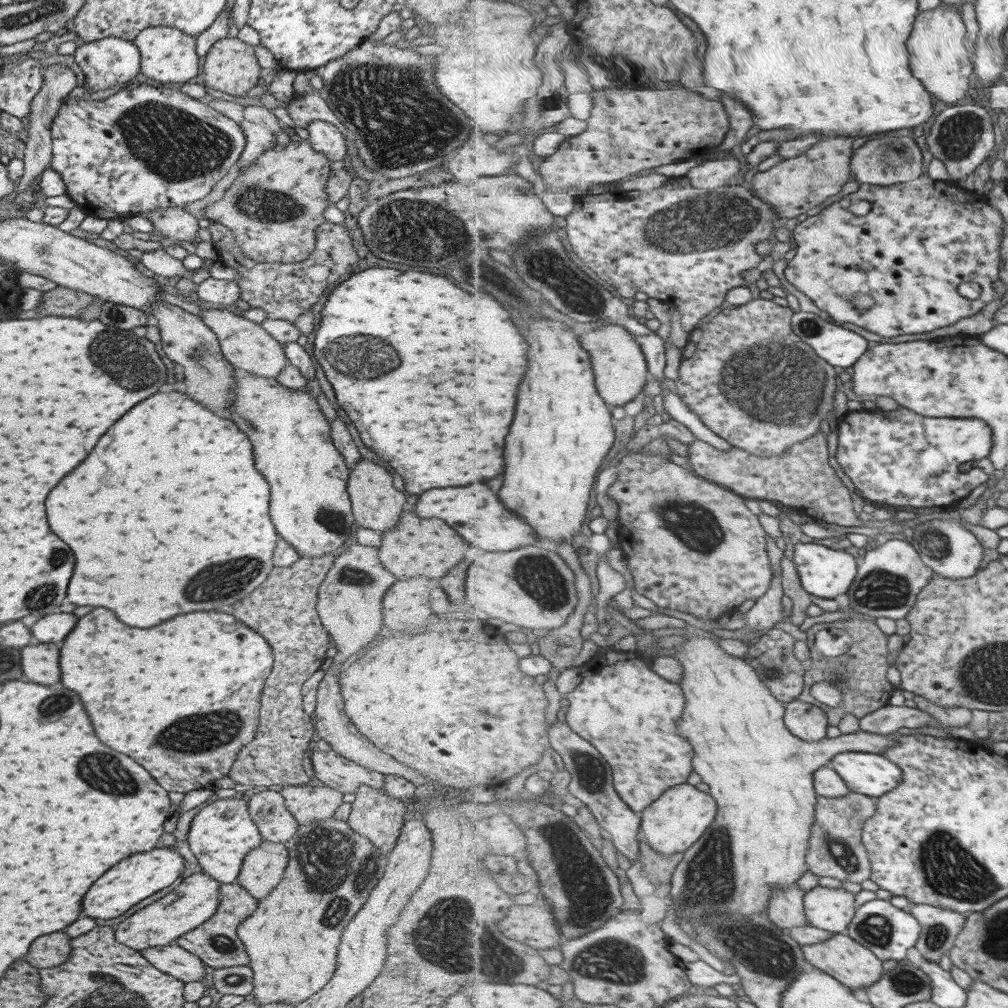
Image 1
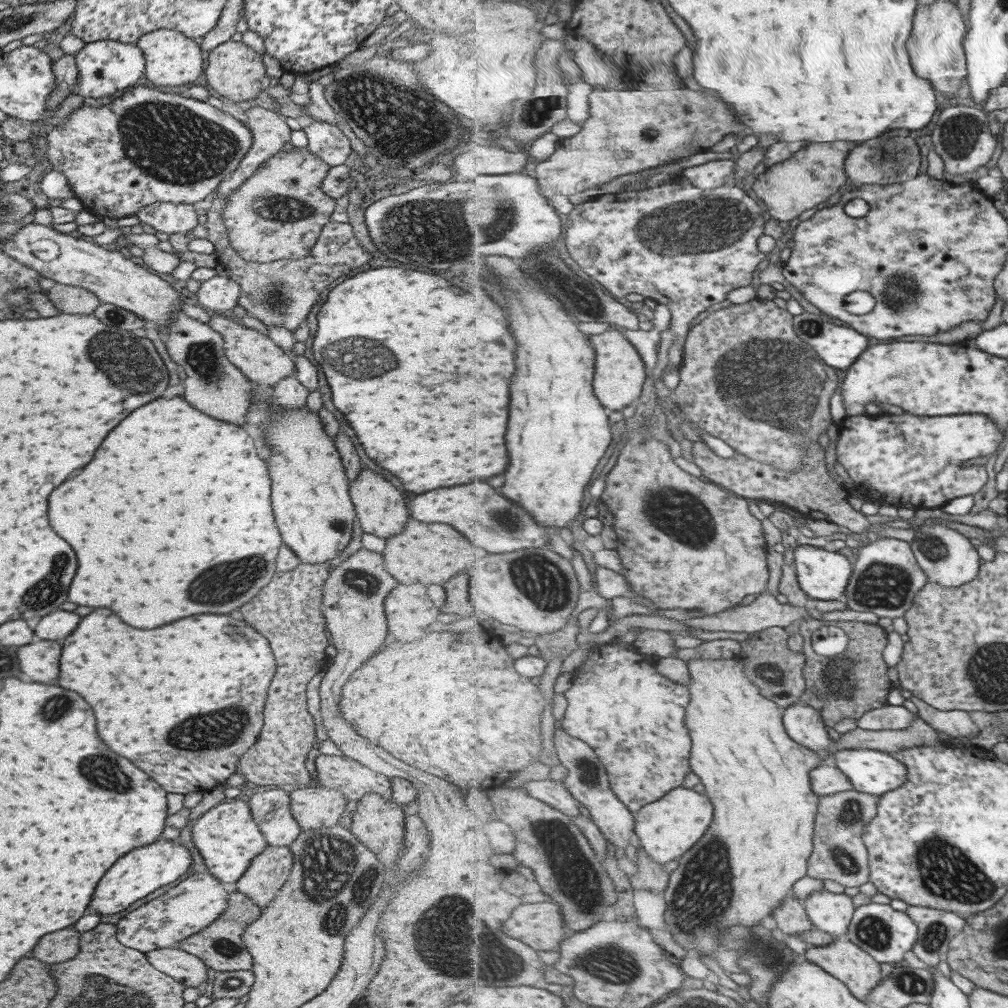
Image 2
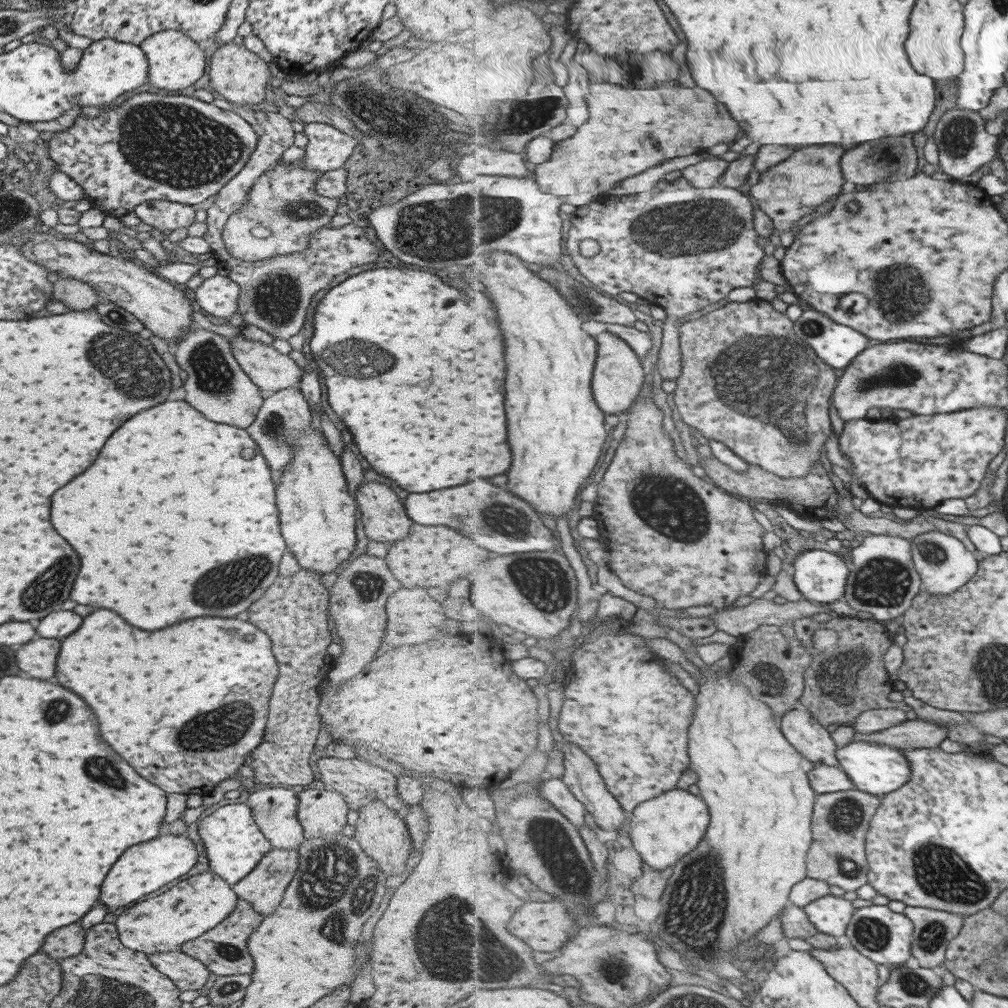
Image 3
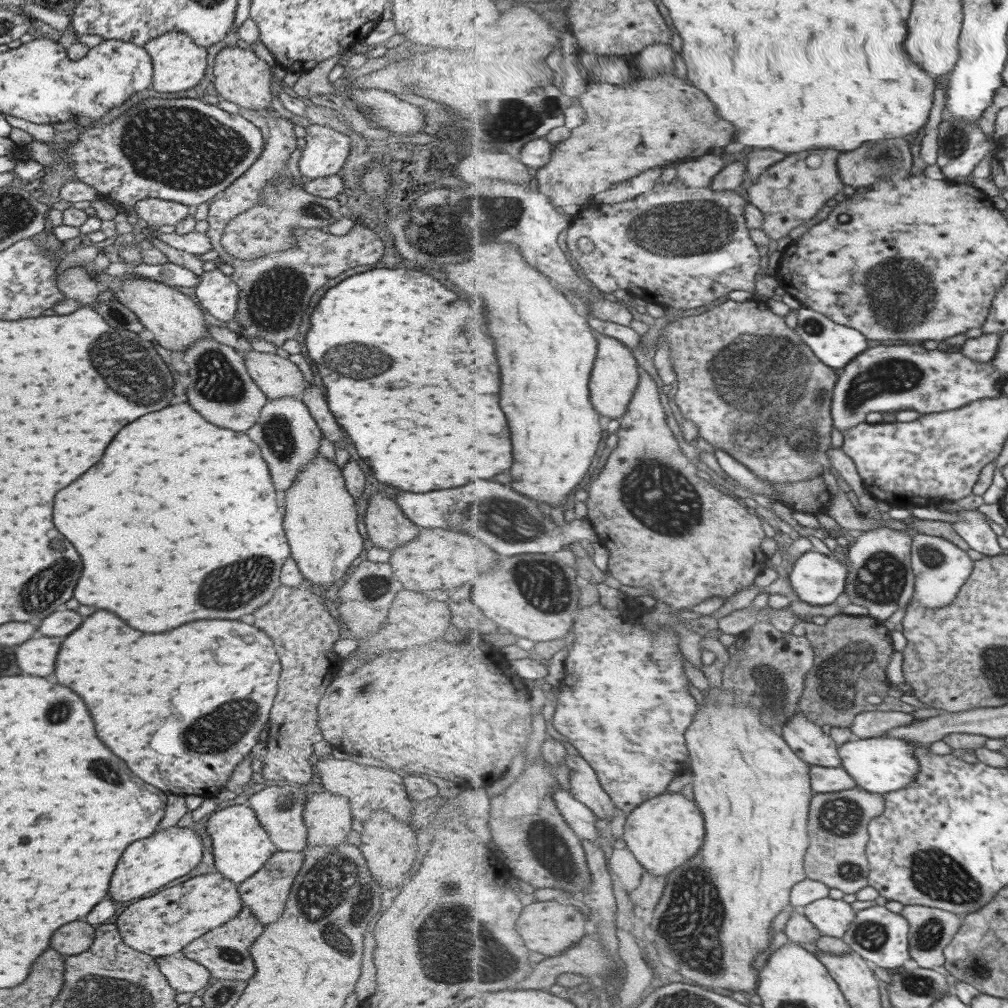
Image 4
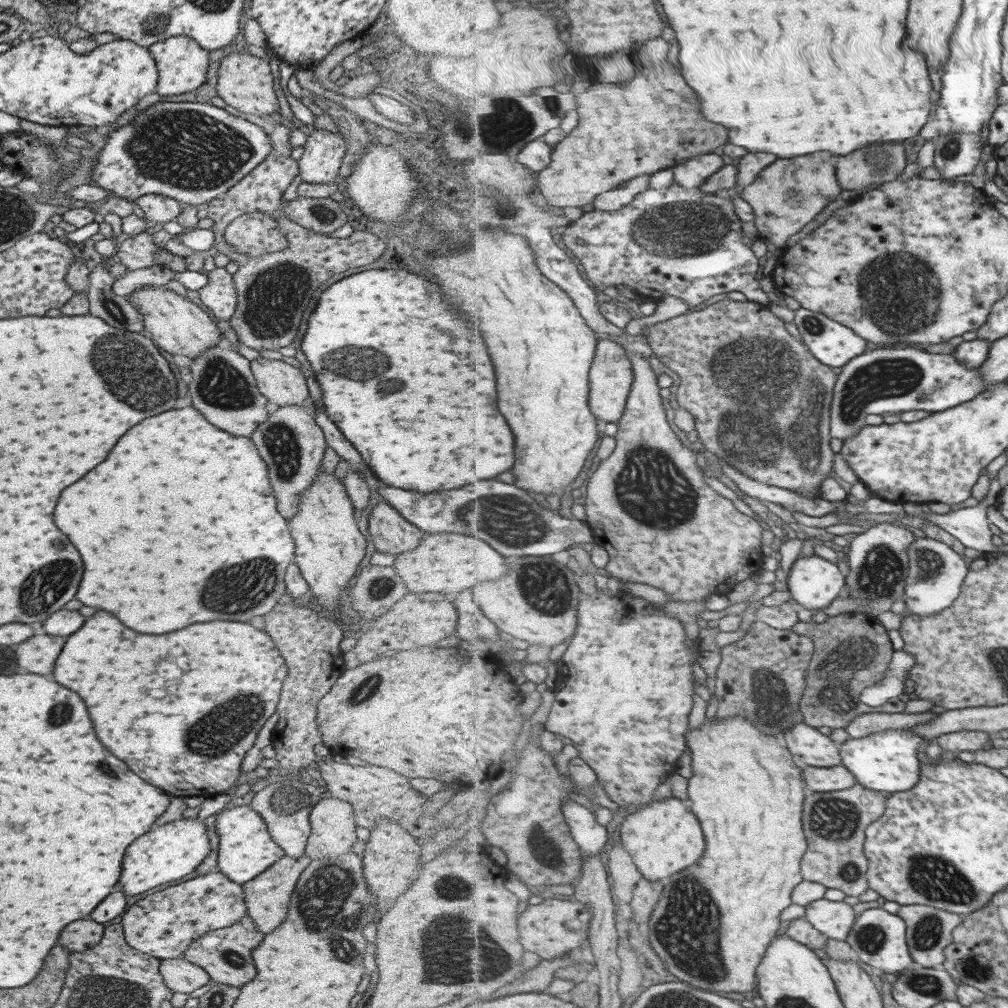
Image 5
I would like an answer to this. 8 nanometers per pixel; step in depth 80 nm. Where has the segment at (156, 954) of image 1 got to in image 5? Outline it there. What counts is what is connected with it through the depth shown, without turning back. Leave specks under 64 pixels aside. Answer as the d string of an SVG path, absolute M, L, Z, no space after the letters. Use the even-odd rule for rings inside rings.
M180 957L160 960L158 971L166 988L177 994L190 994L210 979L203 968Z

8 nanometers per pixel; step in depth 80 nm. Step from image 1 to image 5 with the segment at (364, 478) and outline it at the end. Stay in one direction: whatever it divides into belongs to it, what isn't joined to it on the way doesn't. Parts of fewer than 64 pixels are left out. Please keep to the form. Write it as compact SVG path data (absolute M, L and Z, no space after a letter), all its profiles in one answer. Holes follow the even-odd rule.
M385 502L373 506L369 512L367 530L374 550L392 555L415 548L424 535Z

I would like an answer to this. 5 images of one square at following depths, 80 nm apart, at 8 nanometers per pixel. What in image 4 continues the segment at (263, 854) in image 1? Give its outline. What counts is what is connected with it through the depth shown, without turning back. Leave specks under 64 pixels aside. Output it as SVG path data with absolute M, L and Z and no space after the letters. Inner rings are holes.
M277 851L265 860L258 871L255 871L249 878L236 885L243 906L249 907L252 915L263 926L273 923L283 912L285 899L297 871L303 864L303 857L299 852Z

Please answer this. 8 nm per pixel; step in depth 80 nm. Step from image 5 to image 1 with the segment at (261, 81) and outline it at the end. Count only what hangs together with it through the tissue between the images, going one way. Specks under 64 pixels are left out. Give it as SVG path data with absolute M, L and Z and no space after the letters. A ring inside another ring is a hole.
M223 38L217 40L215 44L206 52L201 66L201 76L205 87L213 88L230 94L231 96L244 96L252 86L257 84L259 76L264 71L257 65L253 46L237 40L237 38Z

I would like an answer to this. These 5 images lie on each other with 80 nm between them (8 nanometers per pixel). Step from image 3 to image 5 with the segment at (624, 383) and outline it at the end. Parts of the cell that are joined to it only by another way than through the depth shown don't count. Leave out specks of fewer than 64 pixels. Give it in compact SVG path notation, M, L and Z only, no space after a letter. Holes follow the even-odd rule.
M613 340L598 341L598 352L590 371L590 407L605 422L617 423L626 414L630 392L634 386L634 364L627 350Z

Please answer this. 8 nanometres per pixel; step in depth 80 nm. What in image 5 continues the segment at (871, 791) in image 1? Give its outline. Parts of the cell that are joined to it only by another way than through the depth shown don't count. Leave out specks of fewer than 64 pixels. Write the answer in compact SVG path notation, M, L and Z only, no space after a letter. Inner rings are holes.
M915 728L889 729L861 739L846 740L840 745L842 762L855 775L855 778L873 791L888 794L911 791L921 780L923 755L917 754L917 748L923 748L932 742L915 733Z

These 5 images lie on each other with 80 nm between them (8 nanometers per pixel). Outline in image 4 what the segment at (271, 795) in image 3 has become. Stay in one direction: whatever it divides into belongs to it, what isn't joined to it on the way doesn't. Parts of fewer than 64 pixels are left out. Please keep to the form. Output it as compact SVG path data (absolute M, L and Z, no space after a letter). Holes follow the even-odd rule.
M278 783L275 786L259 789L255 793L249 793L246 803L255 813L255 818L277 851L301 854L306 848L306 828L302 821L302 810L307 800L307 792L311 792L311 784L306 785L307 788L300 788L297 784Z

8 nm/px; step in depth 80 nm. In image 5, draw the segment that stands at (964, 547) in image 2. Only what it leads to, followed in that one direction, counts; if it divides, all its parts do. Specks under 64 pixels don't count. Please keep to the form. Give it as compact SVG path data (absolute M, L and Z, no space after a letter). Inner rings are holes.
M919 537L908 550L910 556L910 575L906 582L903 602L906 611L921 616L931 616L949 608L961 594L965 579L970 571L970 561L955 552L945 542L929 537Z

